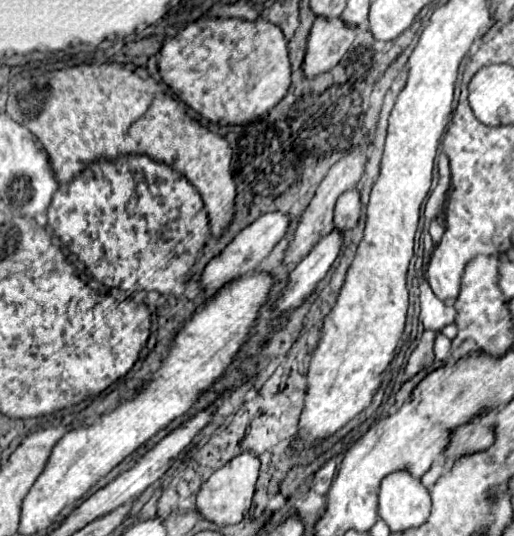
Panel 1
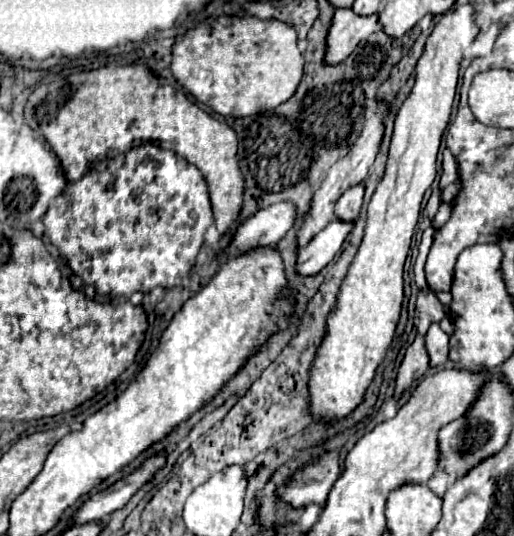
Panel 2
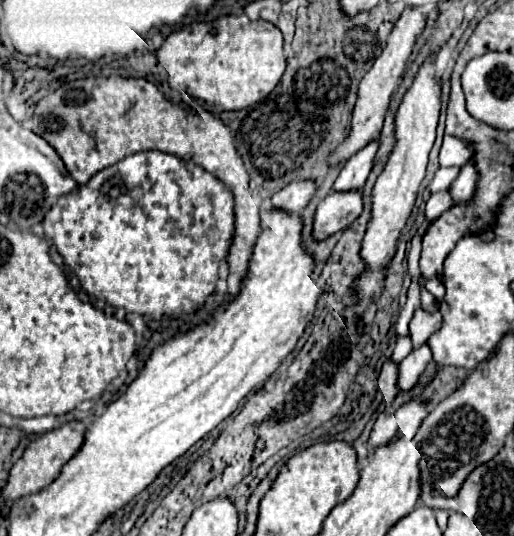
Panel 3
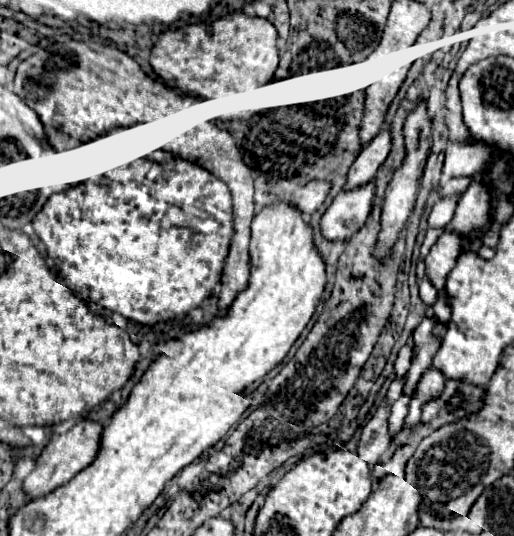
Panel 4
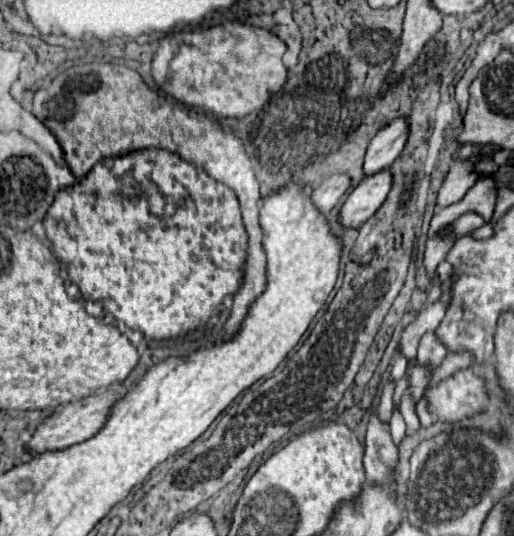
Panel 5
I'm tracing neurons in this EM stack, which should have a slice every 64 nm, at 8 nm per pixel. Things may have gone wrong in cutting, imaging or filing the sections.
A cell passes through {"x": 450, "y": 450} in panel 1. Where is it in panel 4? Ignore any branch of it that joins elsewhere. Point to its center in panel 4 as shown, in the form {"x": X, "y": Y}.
{"x": 458, "y": 460}

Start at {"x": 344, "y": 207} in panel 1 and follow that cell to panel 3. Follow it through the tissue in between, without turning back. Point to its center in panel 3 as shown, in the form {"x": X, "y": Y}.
{"x": 352, "y": 178}

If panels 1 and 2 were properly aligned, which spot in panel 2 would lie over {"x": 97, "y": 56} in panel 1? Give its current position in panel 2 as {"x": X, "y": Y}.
{"x": 113, "y": 59}

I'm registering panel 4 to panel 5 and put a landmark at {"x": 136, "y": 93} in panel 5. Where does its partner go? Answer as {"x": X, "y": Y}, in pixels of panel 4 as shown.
{"x": 131, "y": 78}

